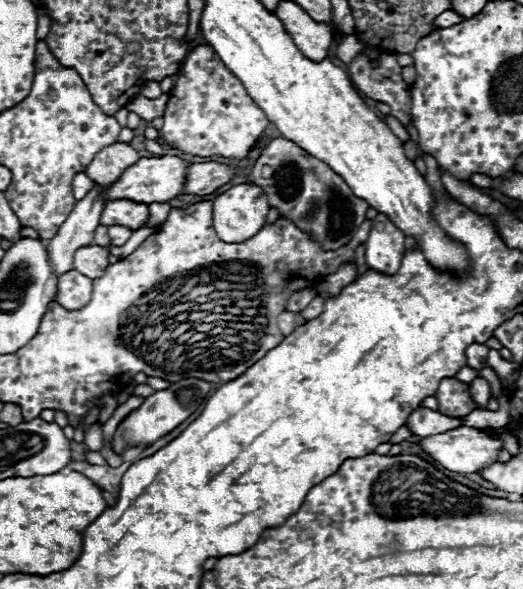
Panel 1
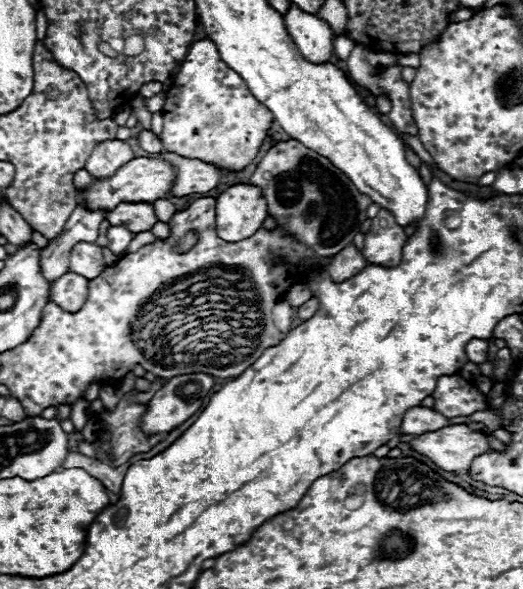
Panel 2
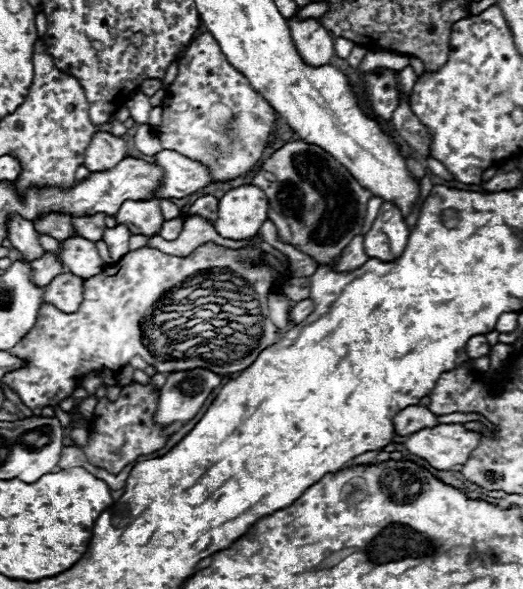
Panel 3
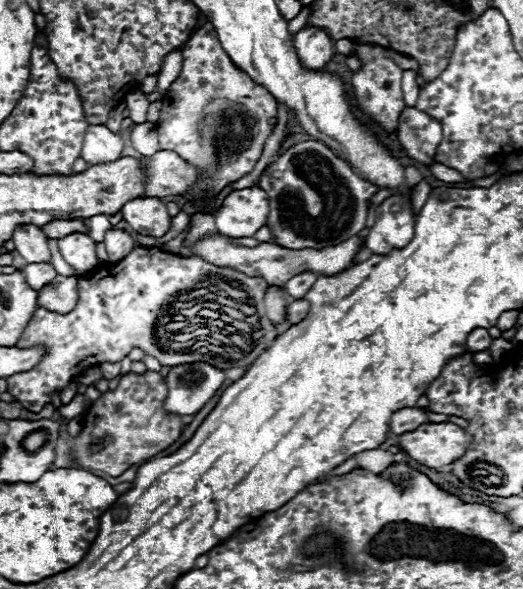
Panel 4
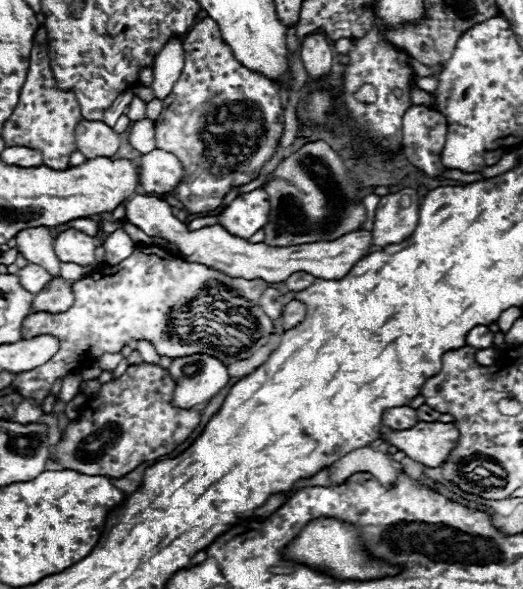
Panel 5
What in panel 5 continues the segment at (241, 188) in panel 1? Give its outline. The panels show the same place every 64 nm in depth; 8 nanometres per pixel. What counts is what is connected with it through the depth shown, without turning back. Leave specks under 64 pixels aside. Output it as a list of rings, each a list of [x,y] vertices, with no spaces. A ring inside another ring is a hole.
[[[256,188],[248,194],[238,196],[222,214],[194,219],[187,224],[189,230],[204,226],[222,224],[230,234],[240,238],[250,238],[254,232],[266,226],[270,214],[268,194],[262,188]]]

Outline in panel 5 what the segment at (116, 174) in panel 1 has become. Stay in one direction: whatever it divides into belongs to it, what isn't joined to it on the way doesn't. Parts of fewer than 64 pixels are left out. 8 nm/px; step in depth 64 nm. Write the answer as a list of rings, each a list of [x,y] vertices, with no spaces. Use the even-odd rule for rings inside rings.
[[[84,118],[76,126],[76,146],[86,158],[112,158],[120,148],[120,136],[108,124]]]

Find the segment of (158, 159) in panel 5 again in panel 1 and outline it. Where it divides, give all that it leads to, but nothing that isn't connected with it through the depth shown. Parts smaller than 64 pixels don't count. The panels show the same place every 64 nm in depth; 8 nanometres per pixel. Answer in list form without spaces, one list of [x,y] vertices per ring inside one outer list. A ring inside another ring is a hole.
[[[194,162],[188,168],[182,194],[206,196],[226,184],[234,176],[236,168],[218,162]]]

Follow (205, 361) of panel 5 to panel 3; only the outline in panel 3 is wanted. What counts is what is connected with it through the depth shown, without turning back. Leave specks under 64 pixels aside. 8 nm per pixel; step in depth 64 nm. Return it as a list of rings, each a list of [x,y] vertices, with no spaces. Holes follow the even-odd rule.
[[[194,368],[168,374],[160,390],[160,402],[154,420],[162,426],[186,422],[198,414],[210,392],[220,386],[222,376],[206,368]]]

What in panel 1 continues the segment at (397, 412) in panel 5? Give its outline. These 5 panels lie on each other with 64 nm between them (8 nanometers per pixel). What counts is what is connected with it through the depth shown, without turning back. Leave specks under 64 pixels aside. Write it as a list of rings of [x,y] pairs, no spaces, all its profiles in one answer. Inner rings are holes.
[[[418,408],[418,410],[414,410],[414,414],[410,414],[410,418],[406,420],[406,426],[412,434],[424,438],[424,436],[442,434],[446,430],[458,428],[458,426],[462,426],[462,420],[444,416],[440,412],[430,410],[430,408]]]

